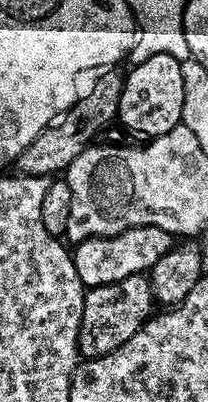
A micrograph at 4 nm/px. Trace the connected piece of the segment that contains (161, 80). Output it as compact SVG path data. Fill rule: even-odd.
M156 54L147 60L136 63L132 67L130 74L124 75L125 83L123 92L119 96L119 108L117 118L129 130L134 130L137 134L146 134L146 139L158 138L160 134L171 132L171 128L181 125L181 113L183 112L183 68L182 59L166 54Z

